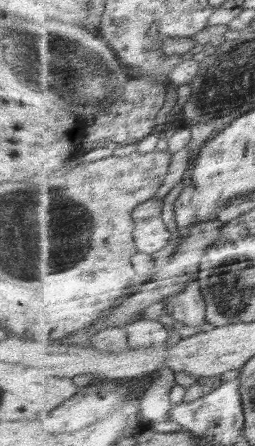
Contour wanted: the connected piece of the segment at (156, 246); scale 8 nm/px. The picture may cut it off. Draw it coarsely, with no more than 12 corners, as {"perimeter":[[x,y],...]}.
{"perimeter":[[161,215],[137,221],[133,235],[141,252],[167,248],[171,230]]}

